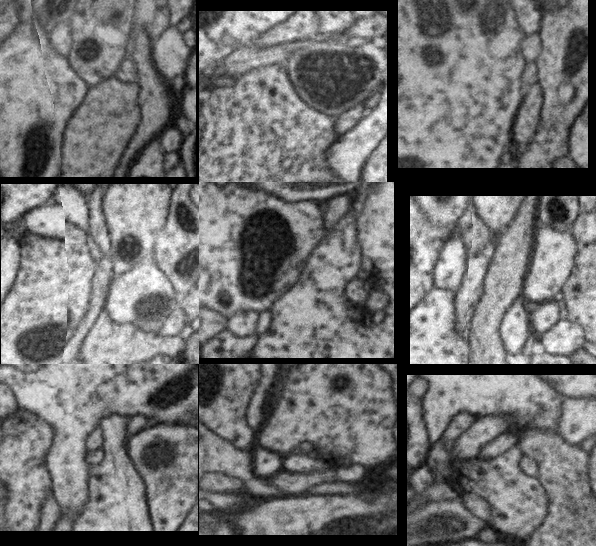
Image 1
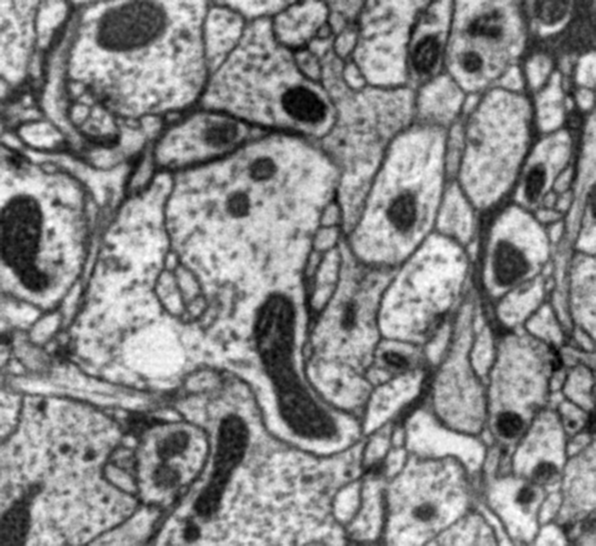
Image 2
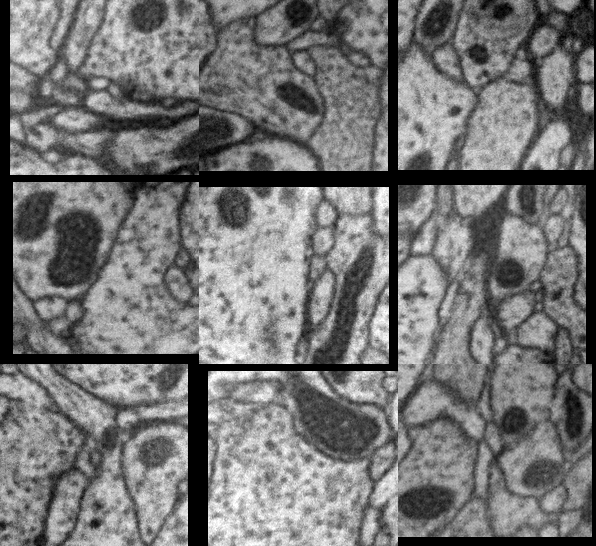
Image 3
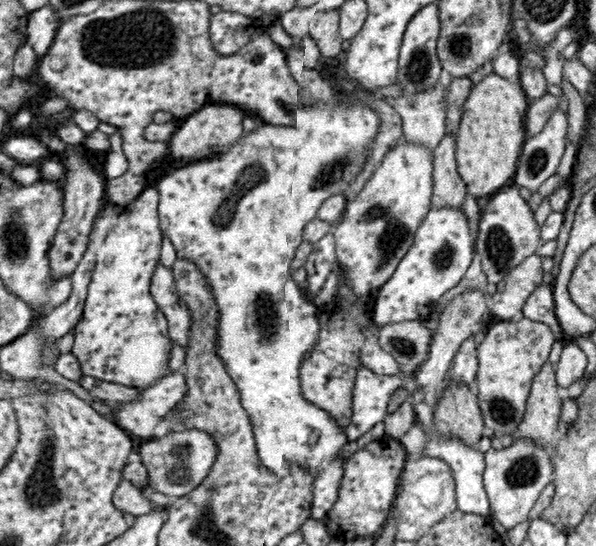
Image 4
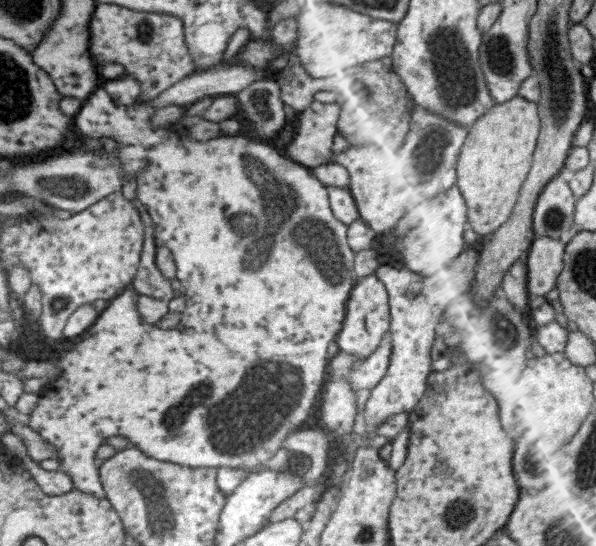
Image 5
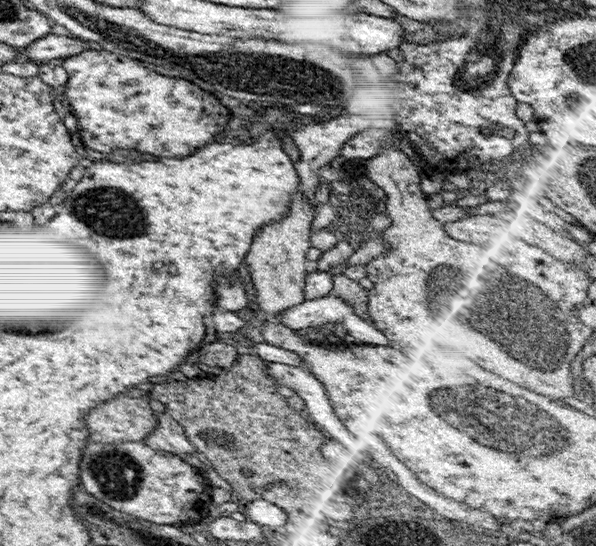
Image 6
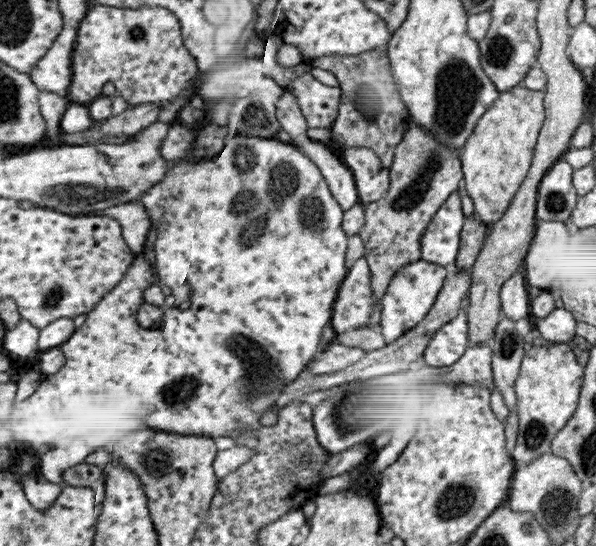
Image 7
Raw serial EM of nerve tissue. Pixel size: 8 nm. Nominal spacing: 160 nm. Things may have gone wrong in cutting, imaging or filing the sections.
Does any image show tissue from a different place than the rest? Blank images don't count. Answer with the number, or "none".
6

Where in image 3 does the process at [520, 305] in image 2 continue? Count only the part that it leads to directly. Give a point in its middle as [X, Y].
[513, 312]

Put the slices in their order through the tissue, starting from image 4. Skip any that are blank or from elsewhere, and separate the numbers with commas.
4, 2, 3, 1, 7, 5

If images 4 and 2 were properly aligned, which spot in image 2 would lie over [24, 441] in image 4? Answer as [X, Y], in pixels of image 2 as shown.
[26, 431]

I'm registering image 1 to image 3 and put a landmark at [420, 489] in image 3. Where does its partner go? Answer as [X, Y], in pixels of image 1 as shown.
[27, 328]

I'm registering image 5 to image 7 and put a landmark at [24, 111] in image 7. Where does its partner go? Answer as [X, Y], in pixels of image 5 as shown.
[31, 104]

